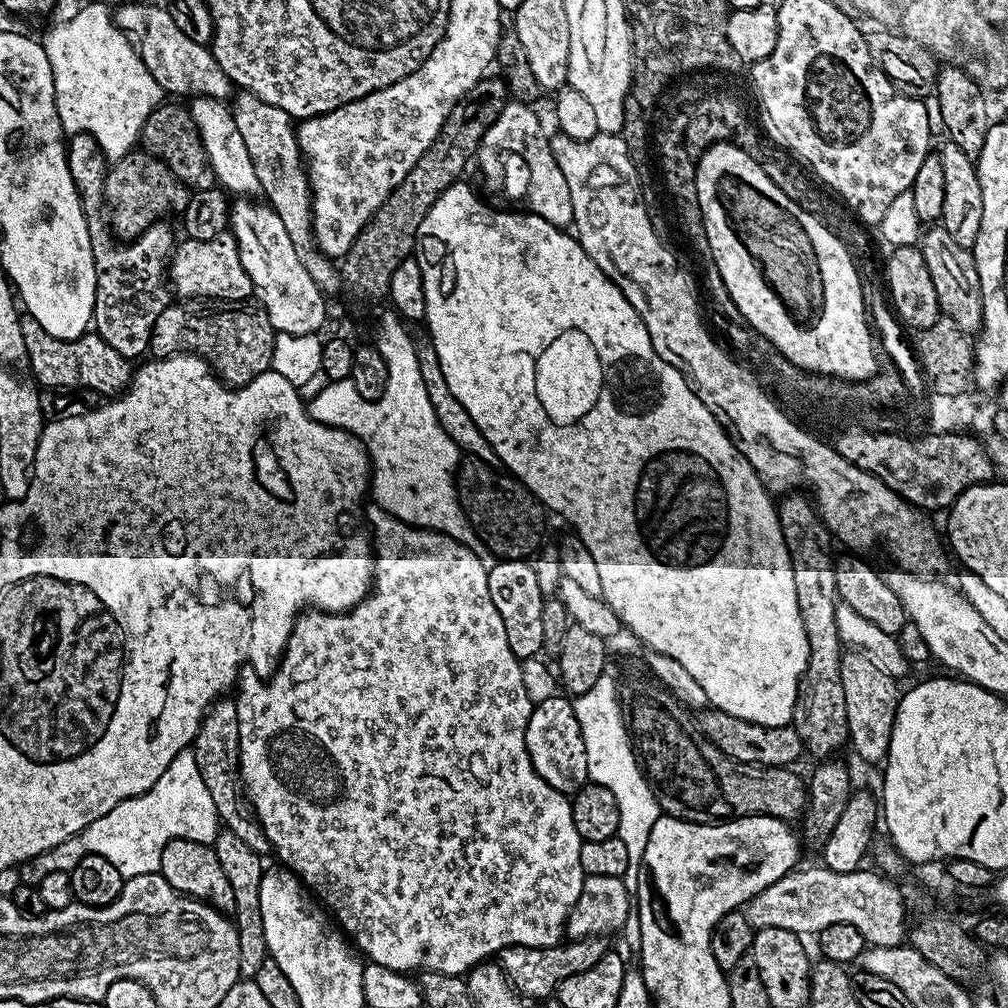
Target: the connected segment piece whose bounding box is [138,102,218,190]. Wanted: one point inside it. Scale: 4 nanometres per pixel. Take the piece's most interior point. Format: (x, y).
(170, 133)

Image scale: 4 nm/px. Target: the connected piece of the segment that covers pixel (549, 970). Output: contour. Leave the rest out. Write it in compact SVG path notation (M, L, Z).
M586 934L572 942L558 943L554 947L526 947L515 944L500 953L500 965L510 984L519 995L530 998L549 999L555 995L556 987L565 978L590 970L594 963L605 956L610 944L600 934Z

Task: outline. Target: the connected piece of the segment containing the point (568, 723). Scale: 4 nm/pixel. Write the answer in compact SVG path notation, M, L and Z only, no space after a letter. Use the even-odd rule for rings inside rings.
M567 695L551 696L533 707L526 726L526 750L534 770L546 783L554 786L554 790L575 794L589 783L586 742L582 742L582 730L572 709L572 700Z

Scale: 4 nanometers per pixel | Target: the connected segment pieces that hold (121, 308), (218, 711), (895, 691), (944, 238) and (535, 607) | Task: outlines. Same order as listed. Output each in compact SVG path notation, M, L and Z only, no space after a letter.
M85 132L71 137L67 141L68 165L70 166L70 178L74 178L74 186L80 195L80 201L84 207L84 217L90 230L90 246L96 263L96 305L92 311L95 335L101 336L118 354L129 358L137 358L143 352L149 351L148 343L154 330L154 322L158 322L158 314L166 310L170 302L170 280L166 275L170 257L174 251L174 239L172 232L164 222L151 224L147 230L137 236L131 242L121 242L114 235L111 227L106 223L106 205L104 202L104 174L106 161L104 151L98 146L98 142Z
M221 698L208 709L208 713L200 719L198 734L191 742L190 751L194 754L194 762L198 762L198 771L202 773L202 782L206 782L206 790L210 790L210 798L214 798L221 825L242 838L250 850L261 854L271 853L272 843L266 838L264 828L252 809L252 802L240 785L240 735L235 699Z
M851 650L845 651L841 655L840 677L842 678L842 694L846 698L848 744L866 763L878 763L877 765L879 765L881 762L887 761L888 758L888 747L890 746L890 738L894 730L896 711L900 705L902 688L896 685L899 684L897 677L891 676L890 674L882 674L882 670L878 670L878 666L874 666L874 662L870 662L870 658L866 658L866 654Z
M942 224L929 227L921 235L920 249L926 260L930 278L933 279L934 292L938 294L941 313L948 316L962 332L979 333L982 320L982 290L971 249L958 246Z
M527 559L500 560L488 568L488 585L490 598L502 614L502 626L506 626L506 638L510 642L510 650L521 660L529 660L532 656L540 656L544 652L542 642L542 606L545 596L538 586L538 574L535 567Z

